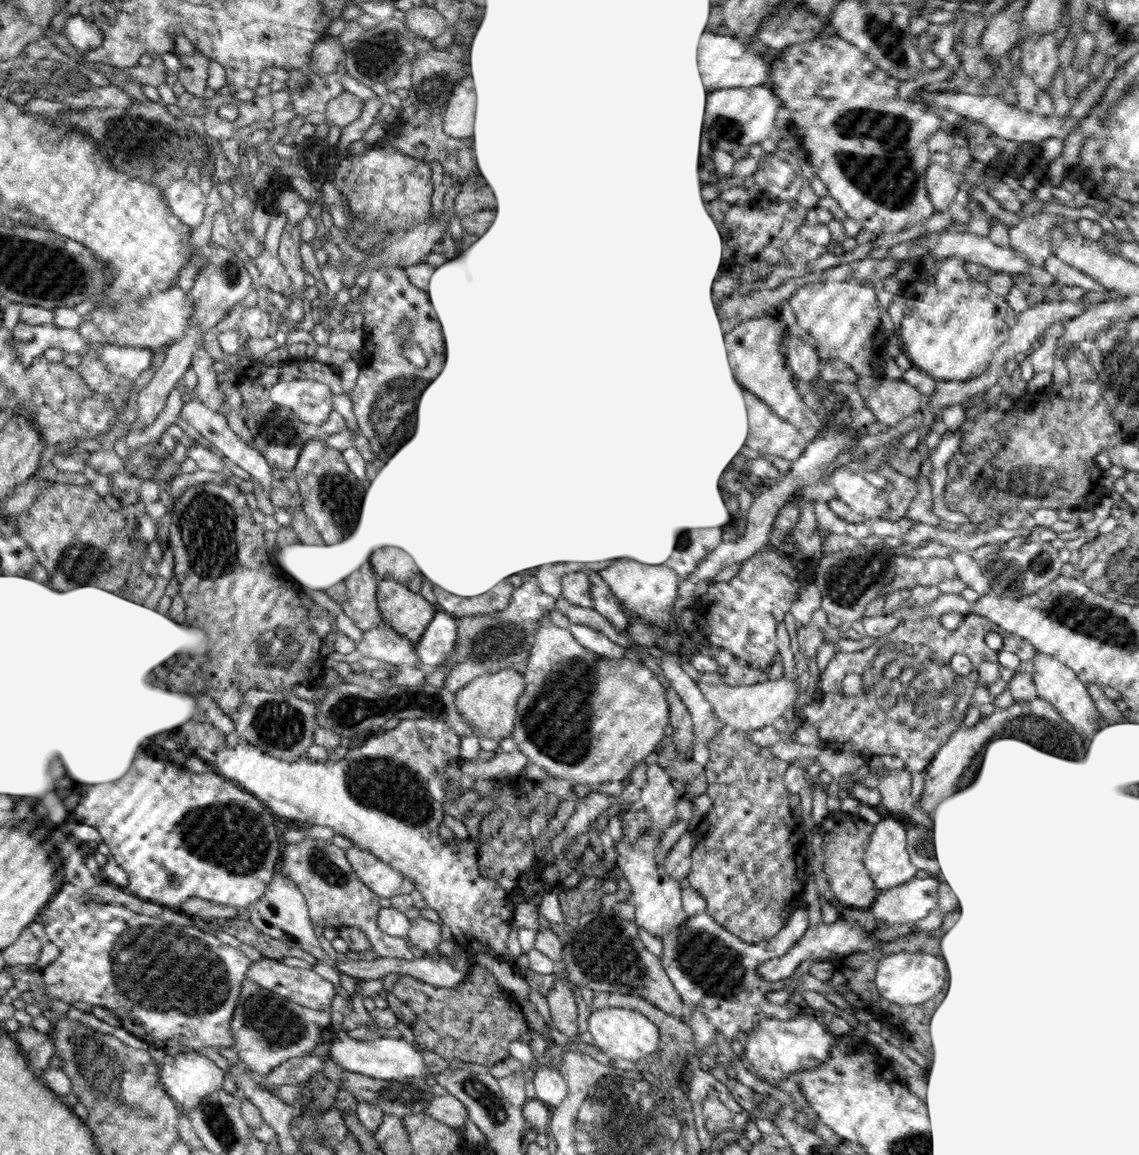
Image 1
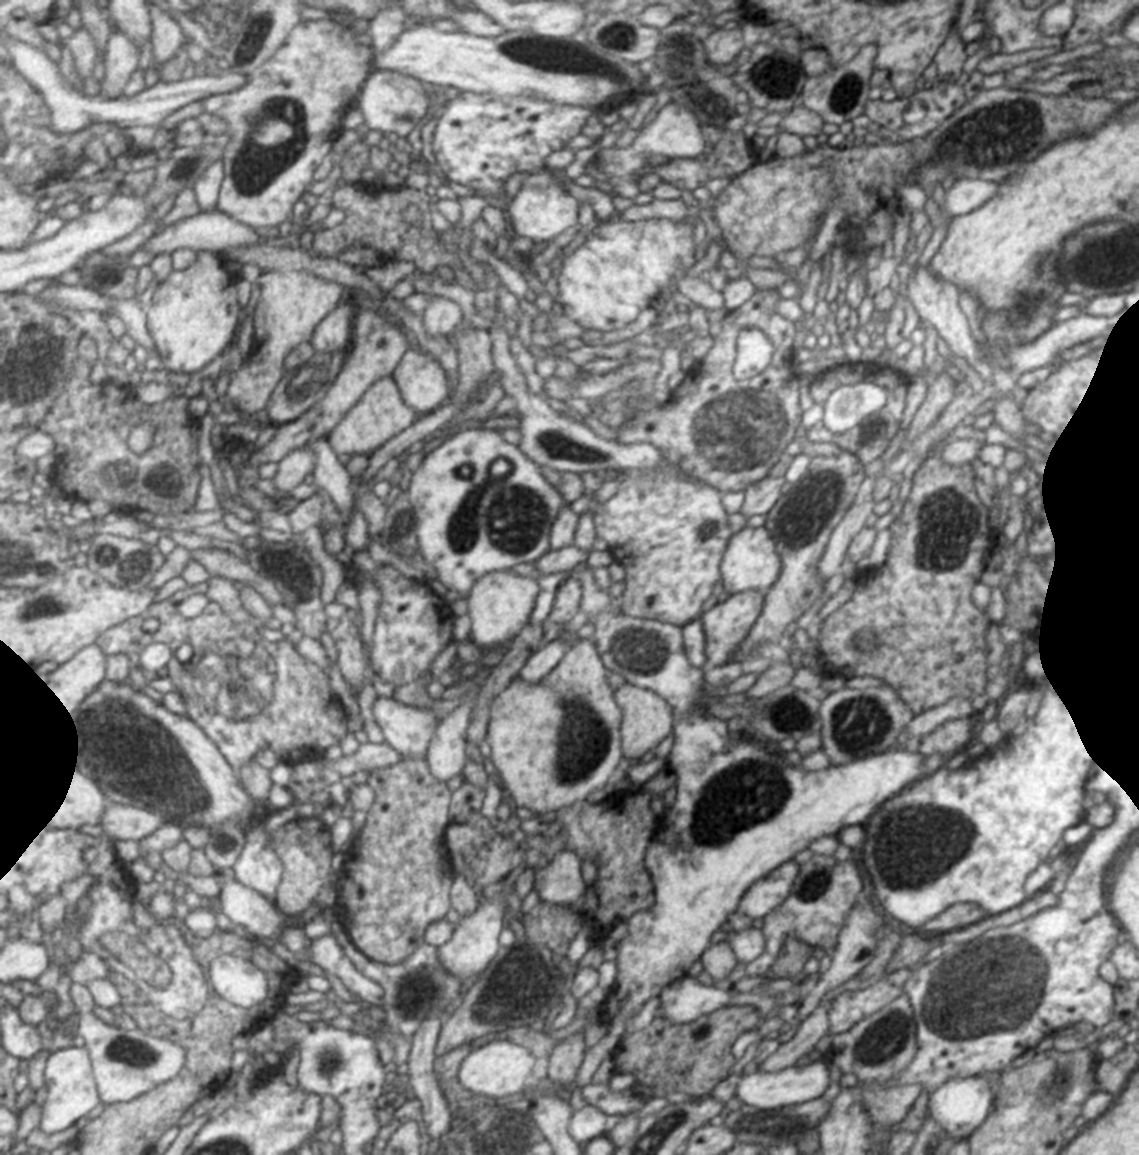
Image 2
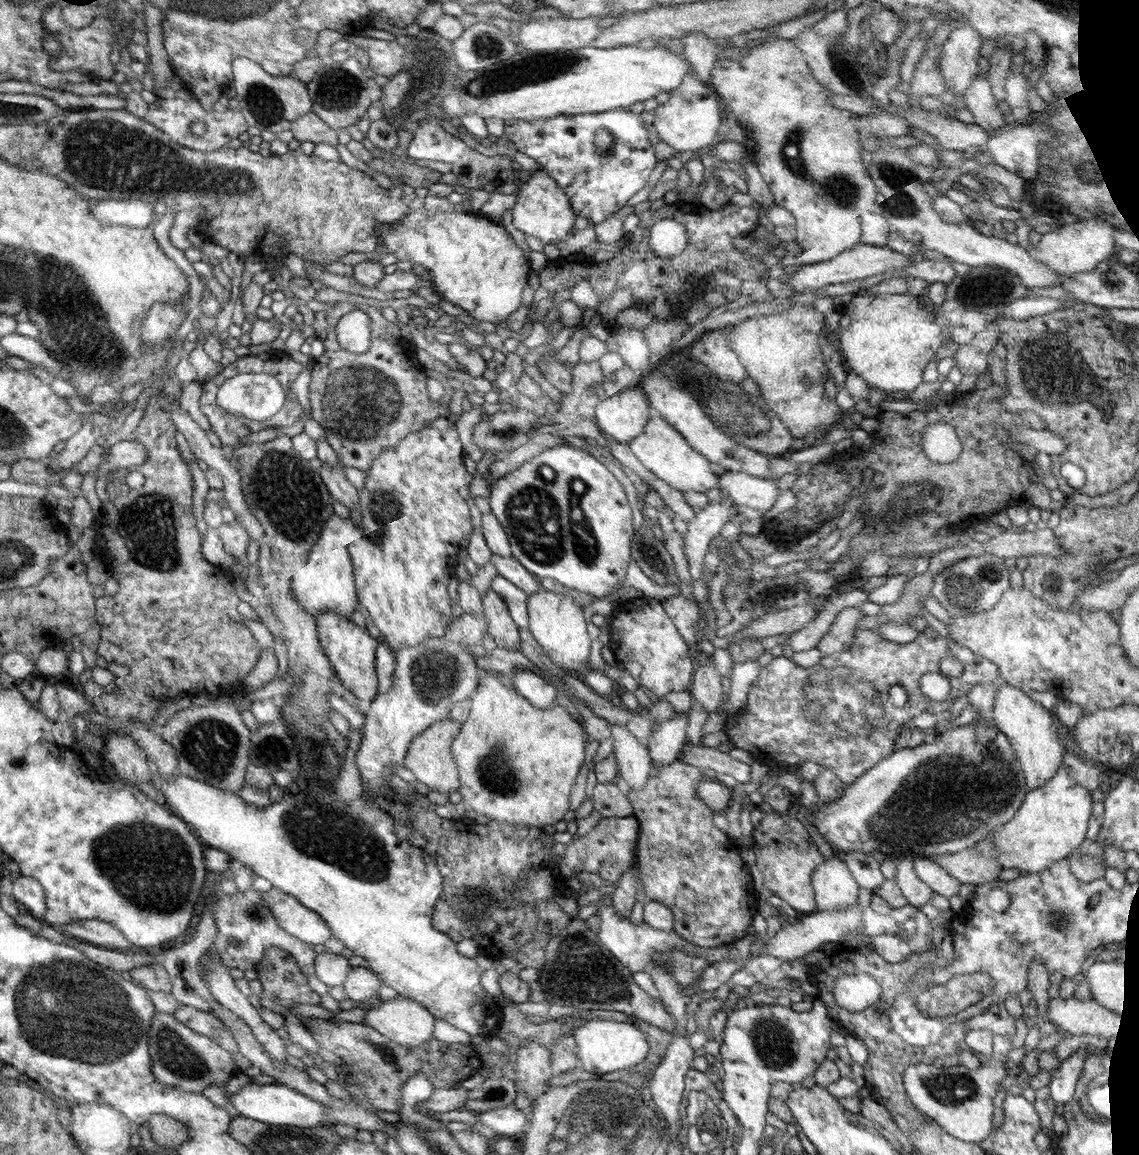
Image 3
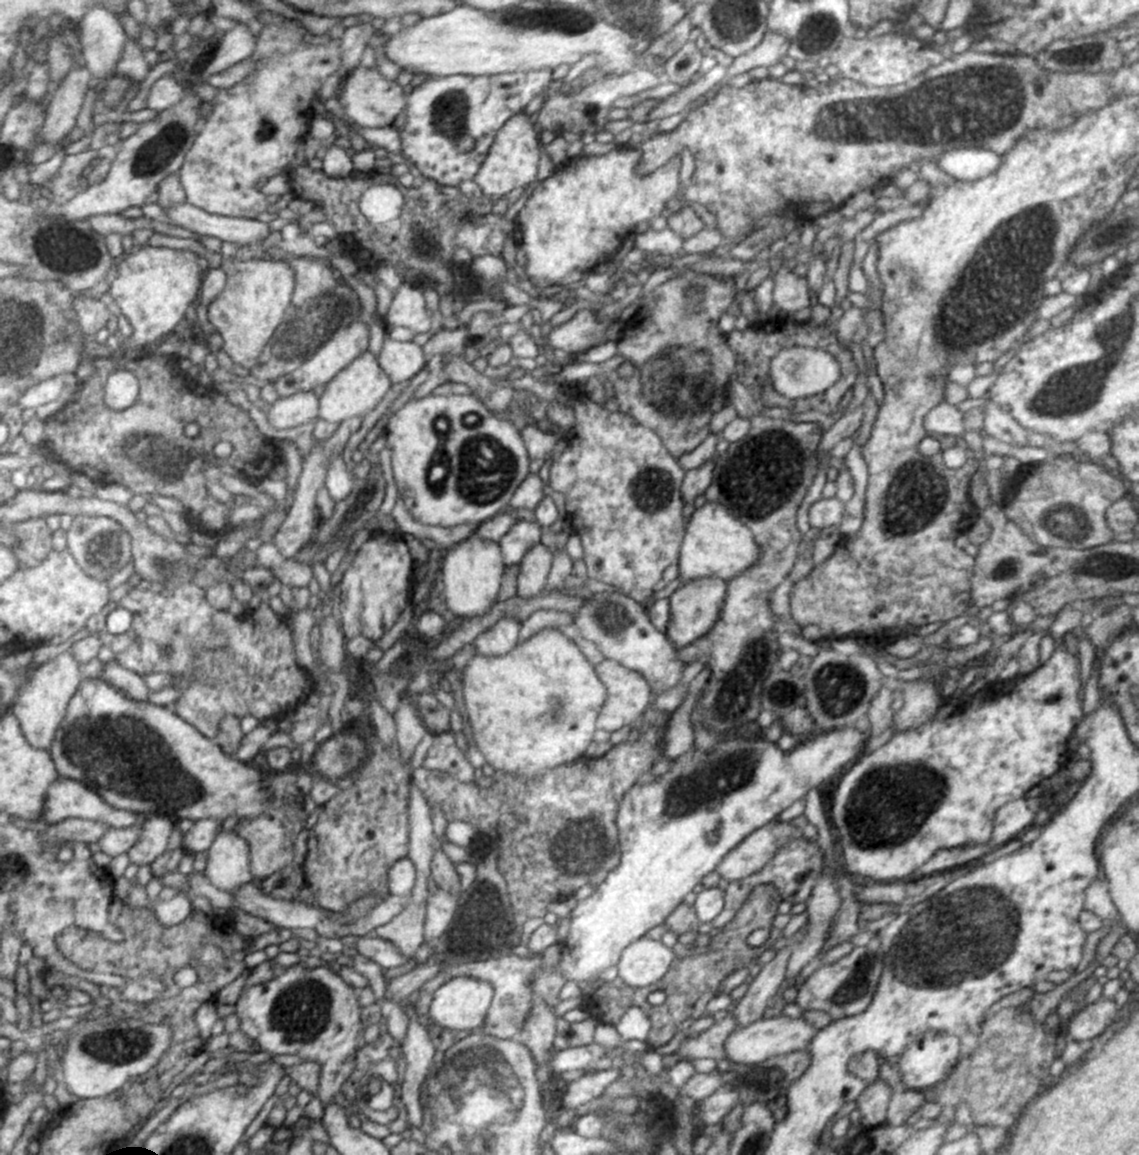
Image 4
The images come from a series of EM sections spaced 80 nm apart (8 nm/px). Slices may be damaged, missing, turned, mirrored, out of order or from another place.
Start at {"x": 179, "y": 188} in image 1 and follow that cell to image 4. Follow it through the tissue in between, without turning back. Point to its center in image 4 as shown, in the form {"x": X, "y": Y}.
{"x": 966, "y": 165}

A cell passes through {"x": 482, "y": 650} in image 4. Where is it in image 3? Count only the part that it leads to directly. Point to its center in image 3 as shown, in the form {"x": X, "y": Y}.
{"x": 530, "y": 686}

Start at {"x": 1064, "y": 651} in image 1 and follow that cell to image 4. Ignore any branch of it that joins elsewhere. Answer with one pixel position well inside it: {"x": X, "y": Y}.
{"x": 44, "y": 605}

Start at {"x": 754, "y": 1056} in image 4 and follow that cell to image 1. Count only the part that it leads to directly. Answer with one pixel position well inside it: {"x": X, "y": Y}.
{"x": 391, "y": 1059}

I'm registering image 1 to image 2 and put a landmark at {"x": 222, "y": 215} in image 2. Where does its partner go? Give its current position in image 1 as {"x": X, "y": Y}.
{"x": 928, "y": 230}

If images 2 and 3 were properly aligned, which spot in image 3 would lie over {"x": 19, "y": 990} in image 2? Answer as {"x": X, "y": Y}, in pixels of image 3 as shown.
{"x": 1062, "y": 1037}

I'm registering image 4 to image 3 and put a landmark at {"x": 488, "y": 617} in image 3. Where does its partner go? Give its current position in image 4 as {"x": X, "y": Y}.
{"x": 545, "y": 561}

